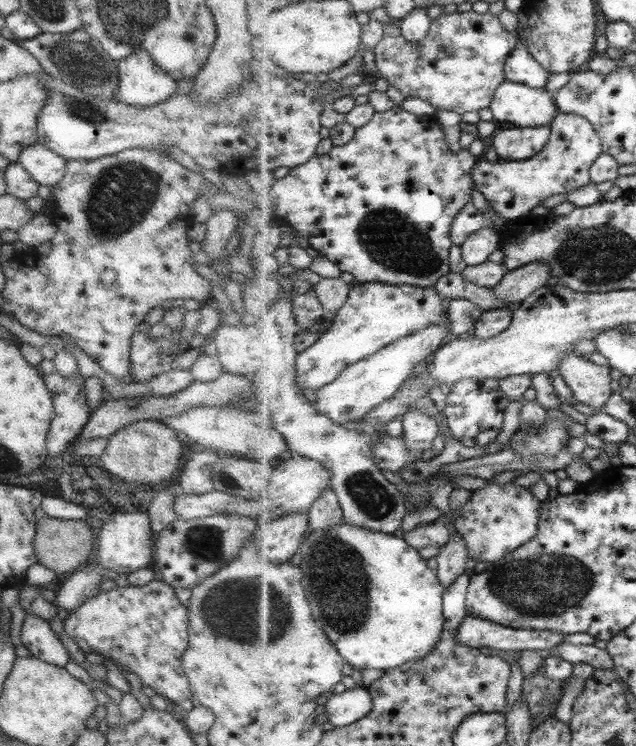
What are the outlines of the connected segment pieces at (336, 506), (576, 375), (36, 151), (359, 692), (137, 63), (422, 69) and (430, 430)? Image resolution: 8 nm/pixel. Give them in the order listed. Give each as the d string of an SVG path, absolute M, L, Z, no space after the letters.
M326 489L324 495L314 503L309 515L312 530L316 531L328 531L330 527L344 523L345 510L338 493L334 489Z
M566 354L560 372L582 404L602 409L612 398L612 366L601 366L576 354Z
M38 142L26 146L17 160L38 184L53 187L64 178L67 160Z
M369 687L347 689L343 693L331 694L324 700L327 713L323 719L336 728L349 727L366 718L374 710L374 695Z
M146 47L117 61L117 64L120 83L116 91L116 102L154 106L176 92L178 81L159 68Z
M468 11L444 14L433 21L430 36L415 44L403 36L401 25L384 25L386 36L375 48L376 63L382 77L389 85L397 87L407 98L422 98L431 103L437 110L454 110L460 114L482 112L491 108L496 92L507 78L507 64L512 52L522 44L524 35L514 34L504 26L498 15Z
M408 412L401 420L405 427L404 439L418 457L432 447L434 450L434 440L440 434L440 424L434 416L428 416L426 412Z

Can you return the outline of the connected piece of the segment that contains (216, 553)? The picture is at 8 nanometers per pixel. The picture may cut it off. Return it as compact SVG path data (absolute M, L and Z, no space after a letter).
M214 514L212 516L197 519L176 519L174 522L165 526L158 533L155 542L155 554L153 567L157 571L157 576L164 582L167 582L174 588L188 588L192 590L200 582L204 582L206 578L210 578L212 574L218 572L222 567L227 566L237 558L240 548L242 548L248 538L254 534L256 525L258 524L253 518L240 514Z

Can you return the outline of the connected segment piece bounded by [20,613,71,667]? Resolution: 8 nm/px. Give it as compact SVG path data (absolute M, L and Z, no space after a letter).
M26 613L26 619L20 630L20 638L30 651L32 657L60 667L65 667L71 659L64 644L60 641L56 632L50 627L50 621L34 613Z

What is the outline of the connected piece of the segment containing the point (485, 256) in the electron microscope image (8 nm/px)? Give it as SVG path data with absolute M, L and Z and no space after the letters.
M484 227L484 229L472 234L468 237L462 248L463 260L469 266L479 266L490 260L490 256L501 248L501 240L503 235L492 227Z

